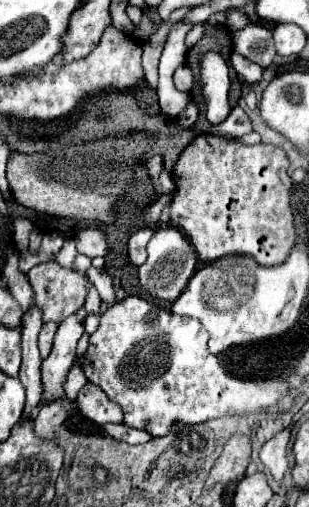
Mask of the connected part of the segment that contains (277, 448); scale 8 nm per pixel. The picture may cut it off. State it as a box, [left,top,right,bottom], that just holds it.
[260,428,290,480]

